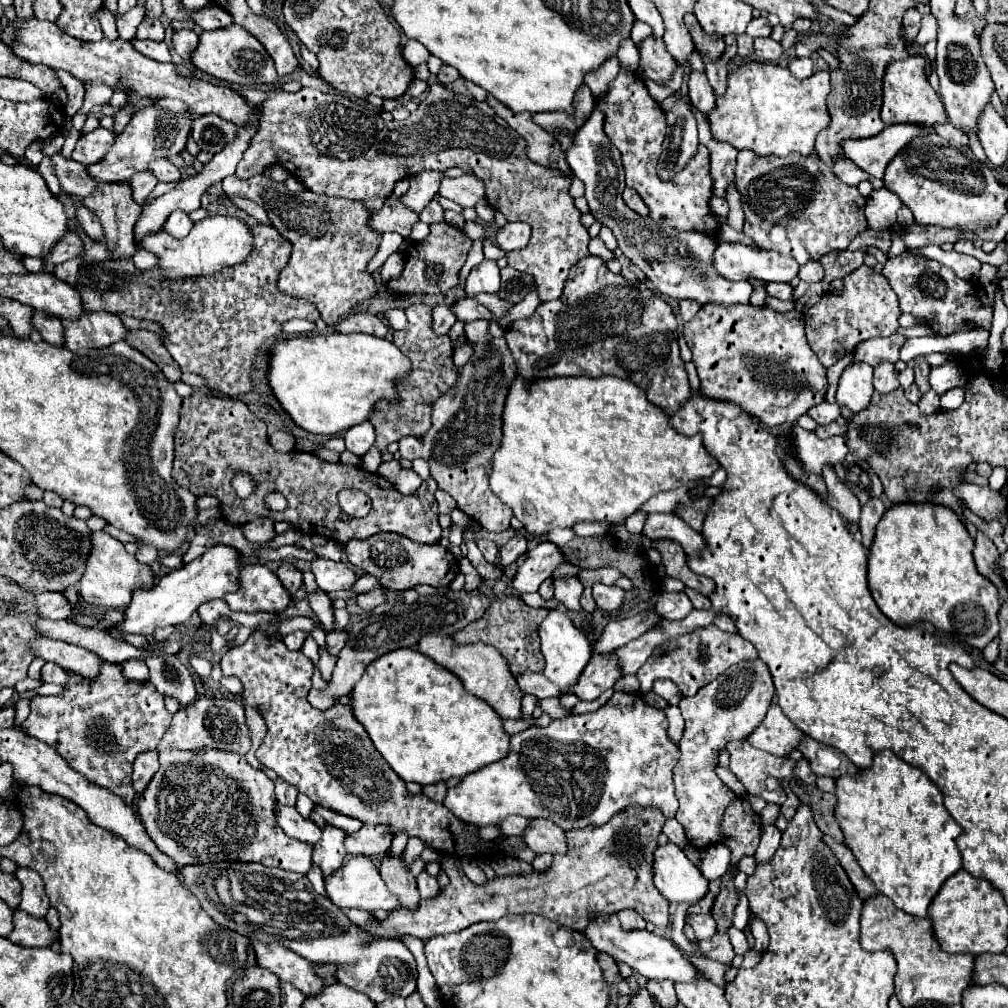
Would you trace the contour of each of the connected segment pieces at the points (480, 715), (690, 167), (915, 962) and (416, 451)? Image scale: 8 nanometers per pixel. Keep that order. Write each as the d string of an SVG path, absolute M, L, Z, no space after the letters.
M415 649L381 655L351 689L351 709L375 749L405 781L431 785L469 775L509 753L501 717L485 701L465 691L451 671Z
M621 69L617 79L609 83L609 91L597 99L599 111L605 113L605 135L609 141L621 151L625 185L635 189L641 199L647 203L651 217L659 225L669 225L679 231L705 231L709 235L717 235L719 221L713 217L709 209L711 199L711 175L709 175L709 149L705 145L697 147L697 155L689 159L685 169L677 173L671 181L661 181L655 173L657 157L661 155L661 143L666 137L666 119L663 110L655 99L651 99L643 79L637 73L629 73Z
M881 893L863 899L863 911L861 911L861 947L865 951L883 951L889 949L897 961L897 973L895 973L895 995L903 1007L911 1007L921 999L939 1001L939 1003L961 1003L961 993L973 983L973 955L951 955L941 951L941 947L935 941L933 927L929 919L913 917L905 911L899 911L891 899L885 899Z
M479 319L479 321L465 323L465 337L467 337L467 343L473 347L473 355L465 363L465 367L459 371L457 387L453 387L453 391L447 391L445 395L441 395L441 399L437 399L437 403L433 403L431 429L425 433L425 437L421 441L417 441L415 437L401 439L399 441L399 453L403 459L409 459L409 461L413 461L417 457L425 459L431 467L431 477L437 481L439 489L449 493L457 501L457 507L463 513L467 513L473 521L477 521L487 531L501 533L501 531L509 529L509 521L513 517L513 511L503 501L499 501L497 495L493 495L493 491L489 489L489 479L485 473L489 469L487 463L491 463L489 457L493 457L493 453L499 449L501 411L505 405L505 395L509 391L509 385L513 383L513 379L517 375L517 367L515 367L515 359L513 359L509 347L505 345L505 339L491 337L489 321Z

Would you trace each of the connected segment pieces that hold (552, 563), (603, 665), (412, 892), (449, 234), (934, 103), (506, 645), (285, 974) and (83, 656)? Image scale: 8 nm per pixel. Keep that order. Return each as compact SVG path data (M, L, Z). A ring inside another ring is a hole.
M541 541L537 545L529 543L525 555L527 555L527 559L517 569L513 583L511 583L519 595L537 591L539 585L553 575L555 567L565 563L561 549L553 543L547 543L547 541Z
M593 655L589 659L585 671L581 671L581 679L577 679L577 683L573 687L569 687L569 691L561 691L561 695L573 693L581 701L593 701L603 691L613 687L613 683L619 677L621 677L619 663L613 655Z
M387 851L385 857L381 859L379 871L381 871L381 877L387 883L387 887L395 895L399 895L401 907L417 909L421 897L419 897L419 891L417 891L415 877L407 869L405 859L401 859L401 855L391 855L391 851Z
M431 223L429 225L429 235L423 241L411 243L405 253L405 265L399 277L389 279L389 287L395 293L407 293L407 295L419 295L419 293L447 293L449 289L453 289L459 283L459 271L465 265L467 253L471 249L471 239L465 237L465 233L449 223Z
M911 55L887 67L885 81L883 81L883 107L881 107L881 119L885 121L885 125L911 123L919 127L933 127L937 123L941 125L947 123L947 115L941 105L941 99L927 81L925 65L927 65L925 57Z
M505 595L505 597L497 597L481 619L469 623L463 631L455 633L453 639L457 643L475 643L481 637L489 645L497 647L497 651L503 655L513 675L523 671L543 671L545 659L539 651L539 637L537 637L537 625L543 621L543 617L545 617L545 611L525 605L525 601L519 595Z
M249 939L249 943L259 967L273 971L281 981L293 983L305 997L323 989L325 983L313 973L313 965L291 949L281 947L281 943L263 943L257 939Z
M43 637L33 639L33 643L29 643L29 651L33 651L33 657L39 657L43 661L53 661L63 669L75 671L83 677L91 677L91 675L95 677L99 673L99 667L103 665L103 661L95 653L83 647L75 647L69 643L43 639Z

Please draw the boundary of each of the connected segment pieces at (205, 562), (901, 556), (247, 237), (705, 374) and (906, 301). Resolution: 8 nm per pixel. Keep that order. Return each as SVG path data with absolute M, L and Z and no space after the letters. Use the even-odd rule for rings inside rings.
M215 545L207 549L201 557L193 559L191 563L183 565L181 569L171 571L169 575L161 577L155 587L149 591L137 589L133 593L131 605L125 611L125 621L117 625L117 629L109 631L113 637L121 637L121 633L139 633L145 637L151 637L155 627L167 627L167 625L179 625L185 623L193 611L201 603L207 603L211 599L219 599L229 591L237 591L239 587L239 553L233 547L227 545Z
M937 503L891 505L875 527L875 537L867 555L867 583L877 607L897 625L929 621L937 629L955 635L959 641L975 649L983 649L989 641L997 637L997 587L975 569L973 539L953 509L945 509Z
M213 215L193 225L191 233L185 239L175 239L169 233L155 233L141 241L141 247L157 255L157 267L161 269L165 279L181 279L181 277L201 277L213 275L223 267L231 267L241 263L251 253L253 237L249 227L235 217L229 215Z
M709 303L703 305L689 323L685 323L683 333L699 373L701 393L709 399L727 399L739 403L747 413L761 419L761 423L769 429L777 425L793 425L813 405L825 401L825 367L817 361L811 347L807 345L803 315L797 309L777 313L769 307Z
M901 253L897 257L887 259L881 273L893 285L893 291L899 297L899 307L903 313L911 313L917 319L927 319L929 327L939 335L951 335L953 331L969 331L975 327L991 327L993 309L983 307L977 299L975 285L959 279L945 265L939 267L937 261L925 257L913 257L909 253Z

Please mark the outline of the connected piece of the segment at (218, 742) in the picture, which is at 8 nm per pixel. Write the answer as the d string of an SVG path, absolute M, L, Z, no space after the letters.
M199 697L193 703L181 707L165 731L157 751L163 749L183 749L183 751L193 751L193 749L223 749L223 751L235 751L245 755L251 749L251 737L245 721L245 709L233 701L233 699L215 699L215 697Z

